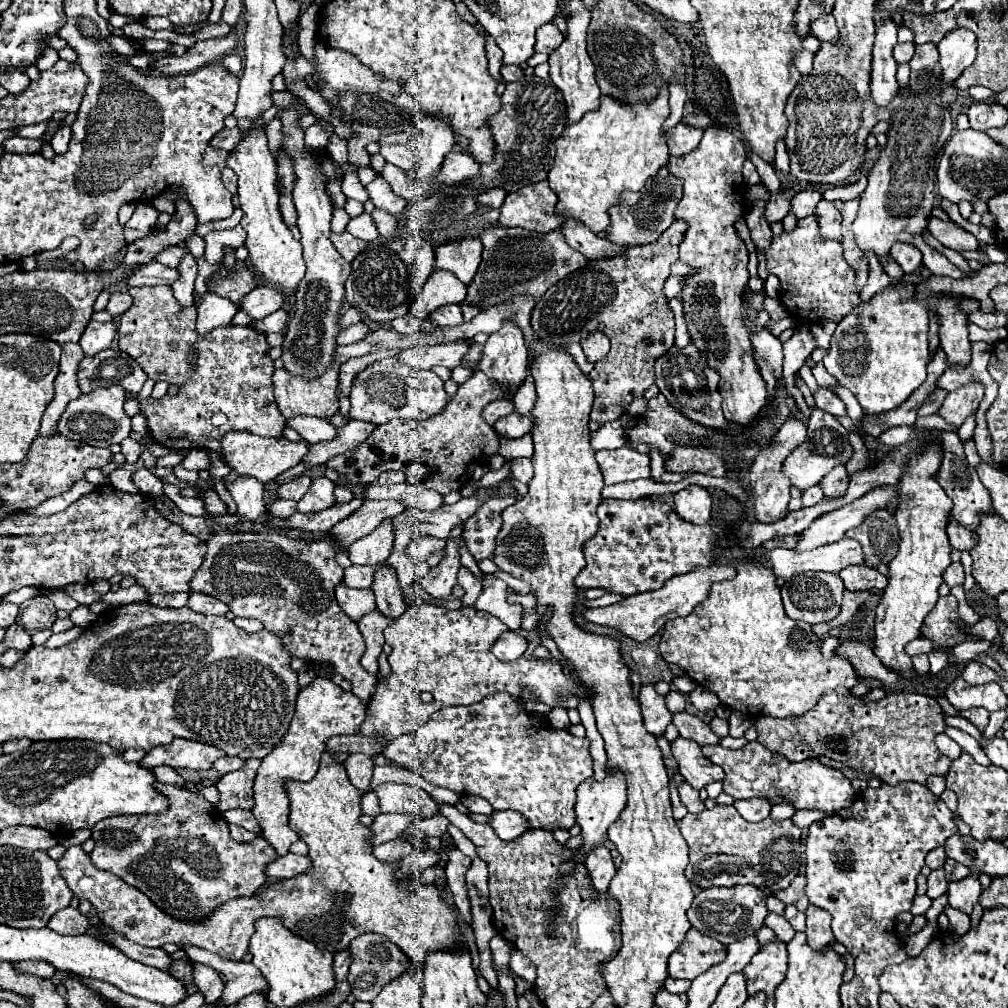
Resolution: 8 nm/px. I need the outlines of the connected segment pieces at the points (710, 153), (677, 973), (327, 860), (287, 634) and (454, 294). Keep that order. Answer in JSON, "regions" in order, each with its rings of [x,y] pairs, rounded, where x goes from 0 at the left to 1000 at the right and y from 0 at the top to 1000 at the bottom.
{"regions":[[[[702,126],[698,130],[698,136],[694,144],[677,154],[675,158],[665,158],[663,160],[663,170],[671,174],[673,178],[679,180],[679,195],[673,201],[671,207],[671,217],[679,217],[683,221],[681,235],[675,243],[675,259],[685,261],[688,265],[694,265],[692,273],[681,275],[681,285],[677,287],[679,295],[679,313],[681,313],[681,322],[687,334],[687,342],[690,342],[696,348],[696,354],[700,356],[702,364],[710,366],[714,370],[714,392],[718,394],[716,406],[718,414],[730,422],[736,424],[746,424],[756,406],[760,404],[760,380],[756,378],[756,372],[752,370],[752,364],[748,360],[748,348],[744,344],[744,328],[752,328],[754,324],[760,322],[764,316],[762,311],[738,311],[738,287],[742,283],[742,247],[736,241],[736,237],[730,233],[728,221],[734,213],[738,213],[738,191],[740,191],[740,182],[736,176],[736,162],[740,158],[740,148],[732,136],[722,132],[720,128],[714,126]]],[[[685,922],[675,936],[673,943],[667,945],[663,955],[665,969],[671,971],[690,971],[706,957],[712,957],[720,949],[720,939],[710,932],[696,928],[690,922]]],[[[329,747],[319,749],[317,763],[308,777],[288,775],[284,783],[288,789],[288,822],[306,838],[310,862],[313,864],[274,874],[246,892],[228,892],[200,916],[171,912],[135,880],[129,880],[113,866],[95,862],[79,838],[67,840],[57,855],[60,867],[77,892],[83,890],[93,898],[103,918],[143,939],[190,936],[224,951],[238,953],[246,945],[252,914],[256,910],[278,910],[286,924],[327,945],[343,941],[359,926],[381,928],[407,949],[413,963],[419,963],[427,943],[452,941],[460,934],[452,906],[431,874],[425,876],[415,866],[403,874],[403,880],[395,880],[391,876],[395,854],[379,856],[369,848],[369,824],[357,816],[357,793],[361,787],[345,775],[343,763],[329,753]]],[[[200,485],[198,495],[202,497],[206,507],[206,513],[202,515],[212,525],[212,531],[204,539],[206,547],[202,551],[202,559],[192,568],[192,574],[188,574],[188,586],[216,592],[228,602],[228,606],[234,612],[256,614],[262,620],[262,624],[280,630],[284,644],[290,648],[290,652],[302,652],[308,658],[329,660],[335,670],[349,678],[349,688],[355,689],[355,693],[359,693],[361,697],[365,697],[373,686],[373,670],[365,668],[357,660],[357,652],[361,648],[361,634],[355,626],[355,620],[349,614],[345,614],[345,610],[335,602],[331,592],[331,582],[341,574],[341,564],[331,557],[331,541],[321,537],[292,537],[268,529],[230,529],[212,517],[214,511],[224,509],[224,501],[220,501],[216,489],[212,485]]],[[[433,267],[423,279],[415,299],[407,305],[407,311],[415,316],[425,316],[425,313],[435,305],[458,301],[460,295],[462,295],[462,283],[452,273]]]]}

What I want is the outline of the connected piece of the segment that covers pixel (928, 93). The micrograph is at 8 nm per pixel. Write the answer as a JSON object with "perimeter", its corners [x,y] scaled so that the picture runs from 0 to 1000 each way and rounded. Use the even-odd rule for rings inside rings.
{"perimeter":[[[927,43],[909,45],[909,53],[903,61],[903,80],[895,90],[893,108],[885,116],[881,128],[879,146],[873,150],[871,160],[861,172],[861,186],[853,197],[853,209],[845,221],[849,241],[855,249],[867,249],[871,255],[879,253],[889,239],[911,245],[917,253],[917,263],[925,273],[938,273],[944,277],[956,275],[956,271],[944,263],[935,251],[927,249],[917,237],[919,219],[927,203],[927,182],[931,168],[931,152],[944,134],[942,106],[950,100],[950,88],[946,82],[935,82],[935,66],[931,66],[931,49]]]}

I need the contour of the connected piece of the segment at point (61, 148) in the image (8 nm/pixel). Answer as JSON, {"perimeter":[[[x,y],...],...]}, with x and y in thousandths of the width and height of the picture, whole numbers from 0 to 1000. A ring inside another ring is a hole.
{"perimeter":[[[67,112],[65,118],[63,118],[63,122],[62,122],[62,128],[60,128],[60,130],[52,136],[52,140],[50,140],[50,144],[52,144],[52,148],[54,148],[56,154],[65,152],[65,148],[67,148],[67,140],[69,140],[69,134],[71,134],[69,124],[73,122],[73,118],[75,118],[75,112]]]}

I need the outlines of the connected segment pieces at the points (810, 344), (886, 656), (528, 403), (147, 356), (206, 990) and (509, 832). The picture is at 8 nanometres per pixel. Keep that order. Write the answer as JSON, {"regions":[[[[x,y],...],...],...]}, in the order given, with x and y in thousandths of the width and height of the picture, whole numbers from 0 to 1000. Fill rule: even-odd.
{"regions":[[[[800,322],[790,324],[790,330],[786,332],[786,336],[778,340],[778,374],[780,374],[780,386],[794,400],[794,408],[801,415],[804,412],[804,404],[798,400],[796,388],[792,388],[792,384],[788,384],[788,370],[794,368],[794,364],[798,362],[798,358],[804,354],[804,350],[808,346],[810,346],[810,340],[808,340],[808,334],[804,330],[804,324],[800,324]]],[[[923,436],[923,441],[915,443],[899,463],[899,471],[891,477],[893,501],[887,507],[893,543],[889,553],[881,561],[881,582],[877,584],[875,596],[869,602],[869,652],[883,664],[889,664],[899,676],[909,672],[905,654],[897,648],[897,642],[913,630],[917,612],[927,604],[931,596],[931,582],[935,578],[935,568],[944,559],[942,539],[938,531],[940,513],[944,507],[944,497],[929,477],[931,463],[935,459],[935,441],[931,436]]],[[[524,372],[524,376],[522,376],[522,380],[518,382],[518,386],[516,386],[516,390],[514,392],[510,392],[510,406],[514,408],[514,410],[518,410],[518,412],[524,412],[524,414],[528,414],[528,404],[530,404],[530,398],[532,398],[532,388],[530,388],[530,378],[528,378],[528,374]]],[[[169,283],[131,285],[129,293],[133,301],[119,313],[119,348],[131,352],[149,376],[177,384],[175,392],[139,398],[139,408],[145,412],[155,439],[181,447],[208,445],[219,455],[218,436],[228,428],[280,434],[284,416],[272,398],[272,358],[266,354],[268,342],[262,330],[226,320],[206,332],[196,332],[194,305],[179,305]],[[190,348],[194,348],[194,358],[187,356]]],[[[192,955],[192,975],[200,983],[202,995],[214,995],[220,987],[220,981],[222,981],[216,963],[212,963],[206,957],[198,957],[198,955],[196,957]]],[[[490,805],[486,818],[492,824],[492,828],[500,834],[514,832],[514,828],[526,822],[526,816],[522,816],[522,813],[514,809],[514,805]]]]}

